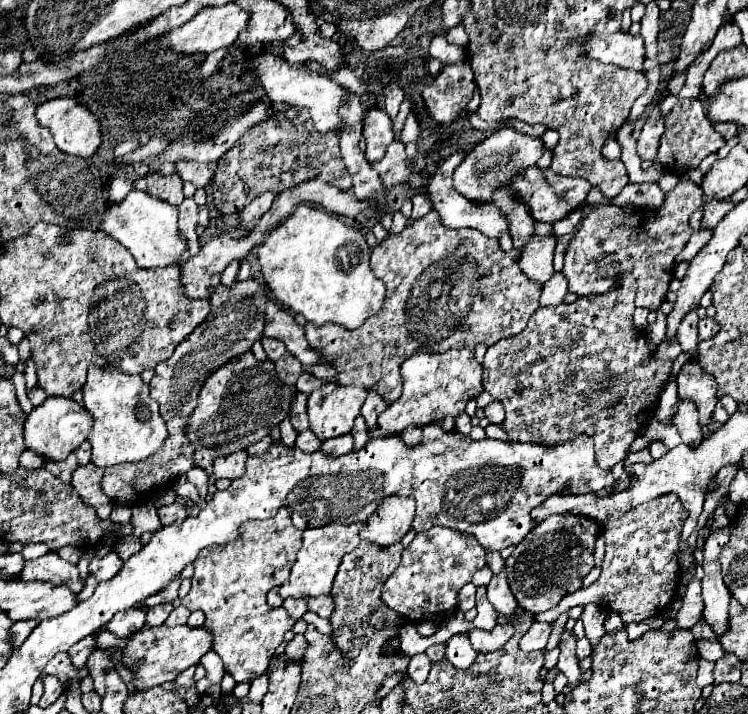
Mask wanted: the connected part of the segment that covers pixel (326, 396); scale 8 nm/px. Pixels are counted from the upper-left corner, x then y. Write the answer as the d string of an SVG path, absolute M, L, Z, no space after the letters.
M324 383L318 391L312 391L308 397L308 417L314 435L326 441L330 437L350 433L364 399L364 387Z

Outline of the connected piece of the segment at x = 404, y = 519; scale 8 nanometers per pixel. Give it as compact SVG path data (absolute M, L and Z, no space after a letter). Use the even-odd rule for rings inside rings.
M390 497L384 501L366 521L360 537L386 549L398 543L412 527L414 499L410 497Z

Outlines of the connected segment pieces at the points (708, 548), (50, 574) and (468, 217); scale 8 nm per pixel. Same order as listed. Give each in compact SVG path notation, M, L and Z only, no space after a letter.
M726 529L714 531L708 535L704 543L704 579L702 579L702 597L704 597L704 619L714 627L714 633L724 633L726 623L726 605L730 603L730 591L726 589L718 557L722 551L722 545L728 541Z
M46 553L38 559L26 561L24 569L20 571L20 577L24 581L70 583L70 589L74 589L74 593L82 591L82 579L78 575L78 567L60 559L58 553Z
M464 145L462 149L458 149L452 157L448 157L440 167L438 171L432 175L432 179L428 181L428 195L432 199L432 205L434 209L440 213L440 219L446 227L454 227L454 229L460 229L460 227L472 227L472 229L478 229L480 233L484 233L486 237L492 237L492 239L500 239L502 235L506 235L510 231L510 221L506 219L506 215L492 203L492 201L468 201L464 195L460 195L454 185L452 185L452 171L458 167L458 163L474 149L474 145Z

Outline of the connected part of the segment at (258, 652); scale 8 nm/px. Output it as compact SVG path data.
M280 507L276 517L242 525L242 537L238 541L204 549L194 561L196 571L192 587L182 599L182 605L190 611L204 611L204 627L214 633L212 649L222 657L224 669L232 673L236 683L252 681L264 673L274 649L282 643L284 627L278 629L276 625L284 623L286 617L276 615L278 611L270 611L266 605L266 593L288 579L301 546L302 531L290 523L288 509Z

